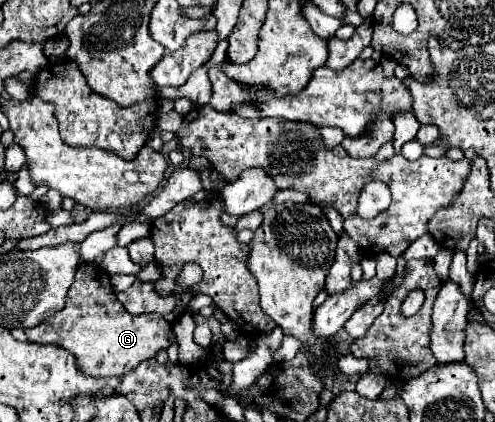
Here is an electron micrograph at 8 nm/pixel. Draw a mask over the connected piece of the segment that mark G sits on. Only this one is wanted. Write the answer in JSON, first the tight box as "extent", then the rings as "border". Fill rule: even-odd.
{"extent":[27,264,171,376],"border":[[[79,264],[75,282],[69,288],[63,310],[27,330],[31,342],[57,344],[75,354],[77,364],[91,376],[123,376],[135,370],[141,362],[155,358],[159,350],[171,346],[171,324],[157,314],[133,316],[115,298],[109,274],[99,266]]]}

